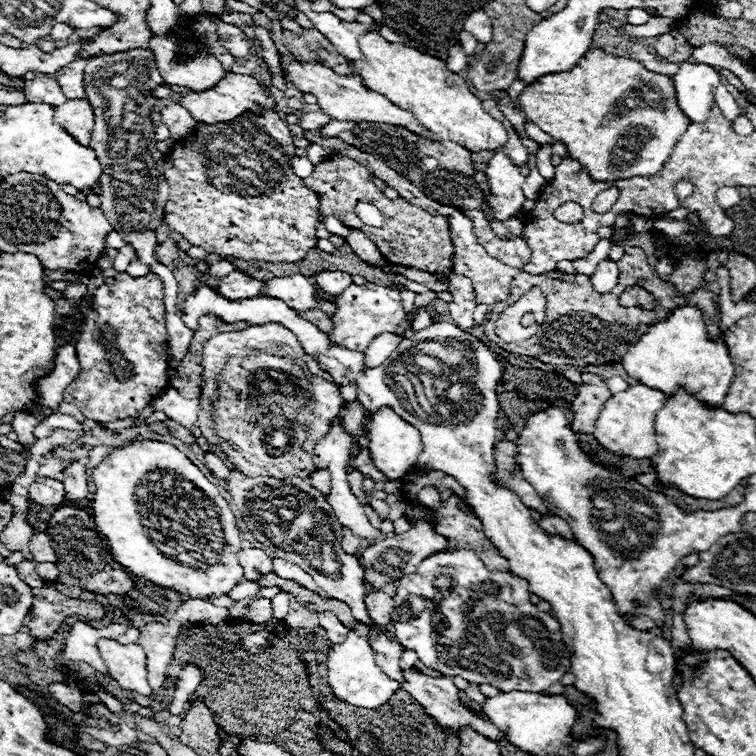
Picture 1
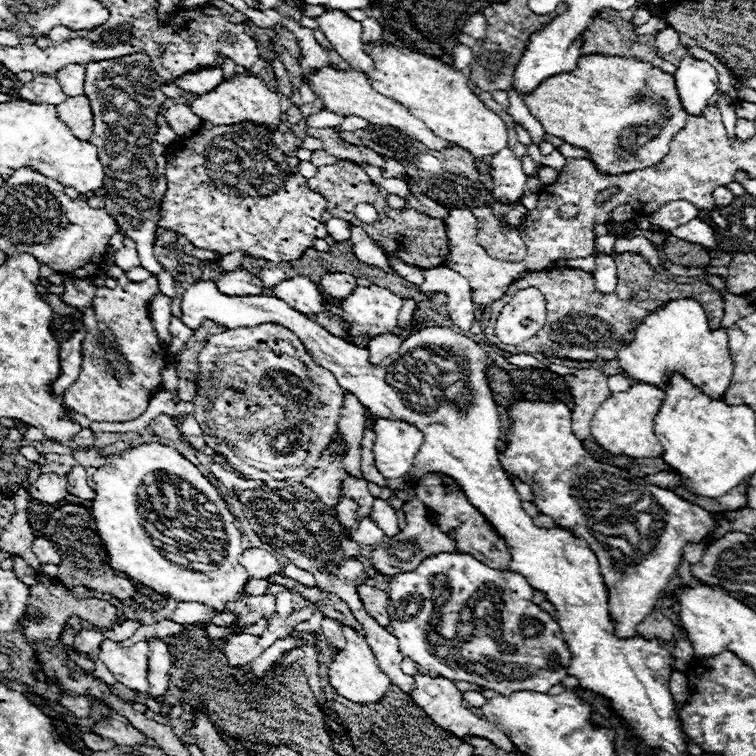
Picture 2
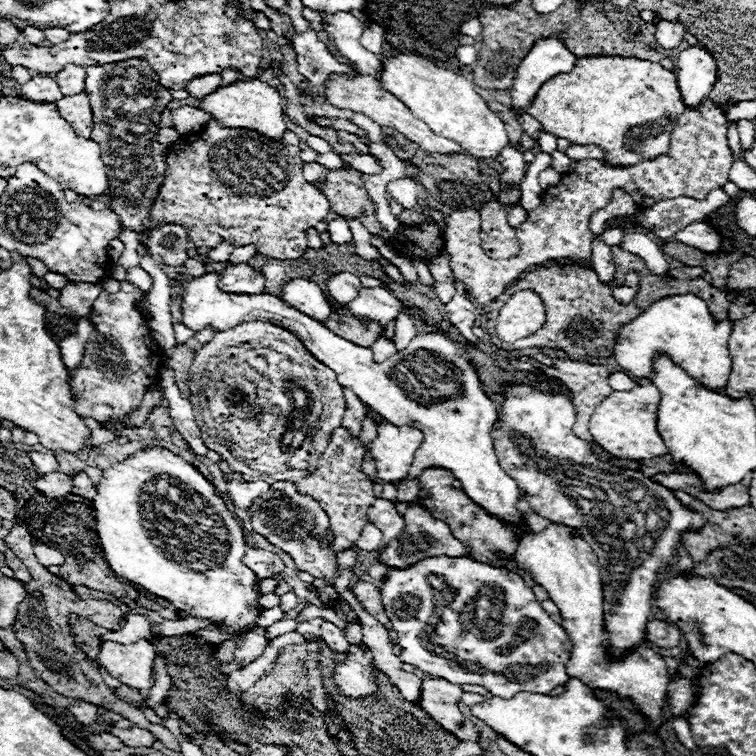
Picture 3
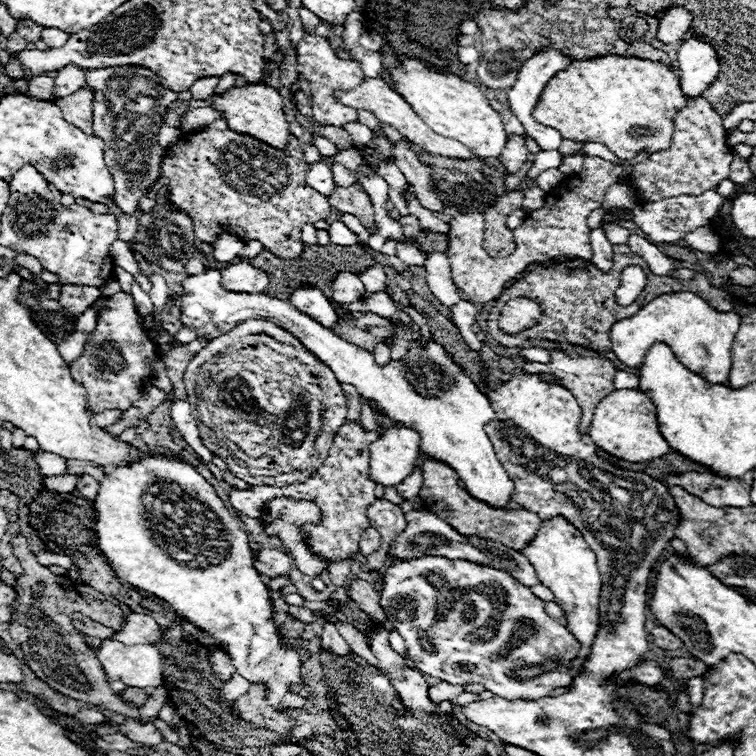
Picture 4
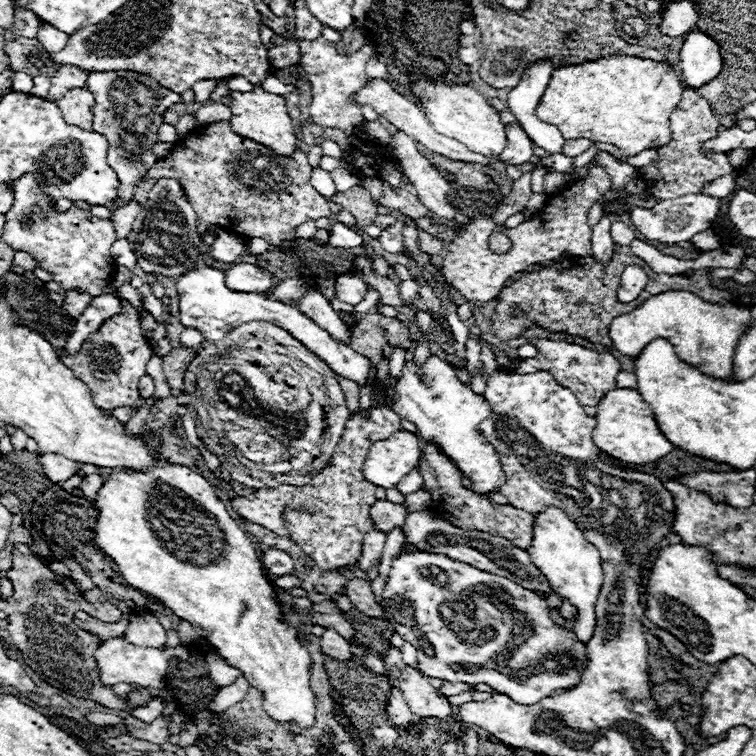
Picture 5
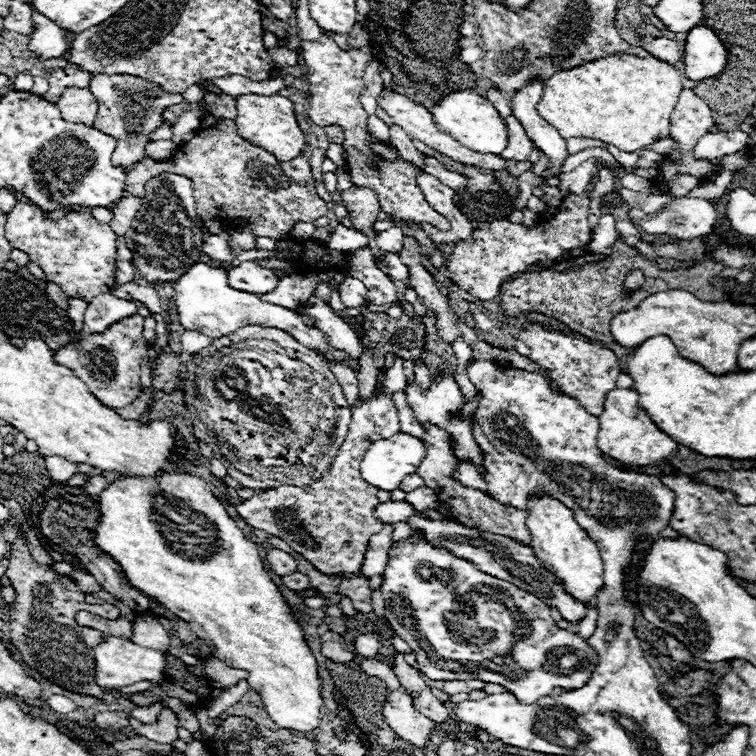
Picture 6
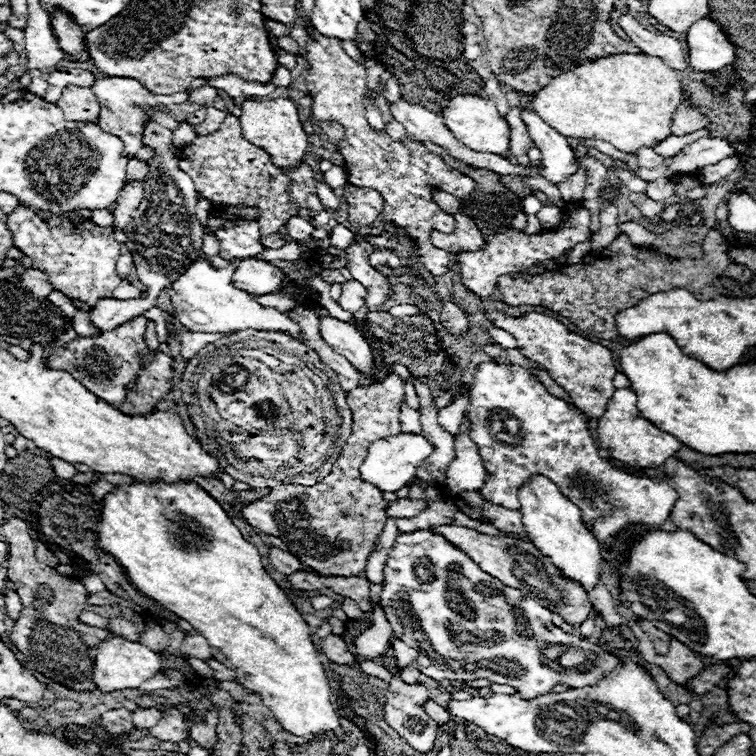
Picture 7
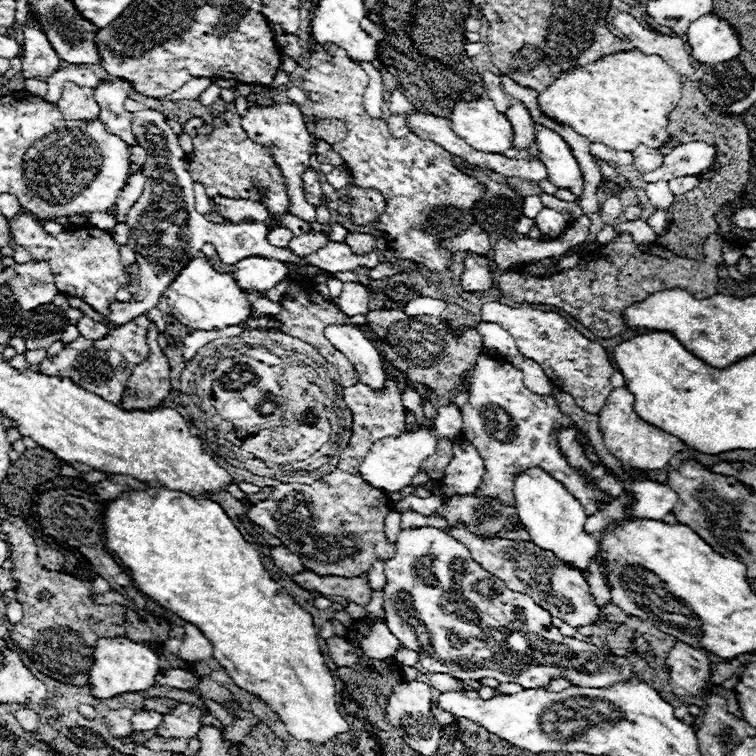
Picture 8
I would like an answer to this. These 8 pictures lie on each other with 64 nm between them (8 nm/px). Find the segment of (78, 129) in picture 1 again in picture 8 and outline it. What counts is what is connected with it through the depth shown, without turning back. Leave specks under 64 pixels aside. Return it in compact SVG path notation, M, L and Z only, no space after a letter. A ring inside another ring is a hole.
M72 82L64 86L62 98L58 100L56 106L68 120L96 120L100 112L94 98L94 90L76 86Z

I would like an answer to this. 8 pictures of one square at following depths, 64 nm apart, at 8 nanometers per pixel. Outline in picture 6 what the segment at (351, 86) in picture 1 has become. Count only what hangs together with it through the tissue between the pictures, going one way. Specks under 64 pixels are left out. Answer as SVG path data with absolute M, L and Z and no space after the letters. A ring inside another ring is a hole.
M382 86L380 98L378 98L378 106L380 106L382 110L386 110L386 114L392 118L392 122L394 122L396 126L404 128L410 138L424 142L426 146L438 150L440 154L444 154L444 156L448 156L448 158L452 158L452 160L456 160L456 162L470 164L470 166L480 166L480 168L486 168L486 170L502 170L502 168L506 168L506 162L504 162L500 156L494 156L494 154L476 154L476 152L464 148L464 146L462 146L460 142L456 142L452 136L440 132L440 130L436 128L434 120L432 120L432 114L430 114L424 106L410 102L406 96L402 96L402 94L398 94L398 92L390 92L390 90L386 90L386 88Z

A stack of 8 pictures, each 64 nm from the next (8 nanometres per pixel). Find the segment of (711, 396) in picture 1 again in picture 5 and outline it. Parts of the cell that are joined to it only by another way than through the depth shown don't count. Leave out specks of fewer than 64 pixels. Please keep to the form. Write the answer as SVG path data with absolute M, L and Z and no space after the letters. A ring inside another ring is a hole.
M670 290L648 298L642 306L638 306L630 314L614 318L610 324L610 338L612 346L632 360L636 360L644 346L650 344L652 340L666 338L674 346L680 360L698 368L706 376L726 380L732 374L734 348L738 344L738 338L744 334L748 320L750 320L748 308L738 308L732 304L716 306L698 298L692 292Z

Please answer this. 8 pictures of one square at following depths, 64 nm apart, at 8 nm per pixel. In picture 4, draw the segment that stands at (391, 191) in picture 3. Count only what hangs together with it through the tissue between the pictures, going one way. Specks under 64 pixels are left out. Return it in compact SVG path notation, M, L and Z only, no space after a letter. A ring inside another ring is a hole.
M406 184L406 186L402 188L402 196L406 198L406 206L408 206L410 214L414 214L414 216L420 220L422 230L430 230L430 232L446 234L448 224L446 224L444 220L440 220L436 212L426 210L426 208L418 202L418 198L416 198L416 190L414 190L414 186L412 186L412 184Z

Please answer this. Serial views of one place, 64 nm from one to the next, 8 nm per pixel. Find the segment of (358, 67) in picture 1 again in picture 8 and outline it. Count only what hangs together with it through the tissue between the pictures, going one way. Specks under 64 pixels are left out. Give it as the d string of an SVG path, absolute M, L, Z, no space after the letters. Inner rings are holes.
M458 100L450 114L450 126L456 136L464 138L472 148L476 148L480 152L502 154L508 148L512 148L512 138L514 138L512 126L508 122L508 118L494 108L492 100L472 100L472 102Z

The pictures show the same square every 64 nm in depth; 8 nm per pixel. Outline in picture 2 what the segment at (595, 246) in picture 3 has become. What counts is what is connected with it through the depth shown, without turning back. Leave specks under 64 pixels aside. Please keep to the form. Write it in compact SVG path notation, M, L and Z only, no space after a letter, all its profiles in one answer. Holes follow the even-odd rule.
M600 254L598 260L596 260L596 272L592 276L596 280L594 282L596 290L606 292L606 294L616 290L618 274L616 274L616 262L614 262L614 258L608 256L608 254Z

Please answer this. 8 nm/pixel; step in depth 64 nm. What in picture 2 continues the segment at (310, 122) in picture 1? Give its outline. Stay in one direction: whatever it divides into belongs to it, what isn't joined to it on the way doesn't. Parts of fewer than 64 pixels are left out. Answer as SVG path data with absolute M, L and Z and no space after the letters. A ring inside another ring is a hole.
M320 110L320 112L316 112L316 114L312 114L312 116L306 118L306 126L308 128L334 128L334 126L342 124L342 120L344 118L332 114L332 112Z

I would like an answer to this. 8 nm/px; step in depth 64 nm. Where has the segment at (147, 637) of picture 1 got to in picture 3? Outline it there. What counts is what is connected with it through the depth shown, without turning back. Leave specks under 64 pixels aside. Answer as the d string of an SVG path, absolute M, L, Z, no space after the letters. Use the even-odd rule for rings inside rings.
M156 654L156 660L154 660L154 676L152 676L152 680L154 680L154 684L152 684L150 694L148 694L146 702L144 702L144 706L148 706L148 708L152 708L156 704L164 704L164 698L166 698L170 686L172 686L170 674L166 672L166 660L160 654Z

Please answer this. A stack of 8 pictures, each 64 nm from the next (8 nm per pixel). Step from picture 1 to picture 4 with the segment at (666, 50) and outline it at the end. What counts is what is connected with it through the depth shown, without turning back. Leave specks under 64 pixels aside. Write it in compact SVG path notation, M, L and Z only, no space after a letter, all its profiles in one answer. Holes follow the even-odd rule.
M684 8L670 10L666 16L660 18L656 38L664 44L674 44L682 40L682 36L690 30L690 22L692 22L692 14L688 10Z

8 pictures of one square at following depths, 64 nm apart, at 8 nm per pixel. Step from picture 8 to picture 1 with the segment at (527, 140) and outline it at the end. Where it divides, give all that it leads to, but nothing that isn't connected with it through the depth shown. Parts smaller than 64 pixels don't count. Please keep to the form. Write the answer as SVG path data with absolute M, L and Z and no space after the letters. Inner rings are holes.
M496 152L488 162L486 176L490 184L490 196L486 196L486 202L492 210L492 218L498 222L512 220L526 200L522 194L522 184L526 178L504 152Z

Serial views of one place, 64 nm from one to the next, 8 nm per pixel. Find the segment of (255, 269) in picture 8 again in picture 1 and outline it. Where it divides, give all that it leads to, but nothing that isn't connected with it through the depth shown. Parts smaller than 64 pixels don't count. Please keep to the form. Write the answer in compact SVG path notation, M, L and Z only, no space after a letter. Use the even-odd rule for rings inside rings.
M230 272L228 276L218 280L218 290L224 298L228 300L244 300L244 298L254 298L262 294L262 282L256 278L250 278L244 272Z

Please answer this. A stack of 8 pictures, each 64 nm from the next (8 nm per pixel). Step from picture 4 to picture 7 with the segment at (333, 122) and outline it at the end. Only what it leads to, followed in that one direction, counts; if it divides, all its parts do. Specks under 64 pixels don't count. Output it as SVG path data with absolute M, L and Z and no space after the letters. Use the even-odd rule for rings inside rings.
M316 36L310 38L304 46L306 60L310 64L306 82L308 94L312 96L310 114L316 122L340 122L346 130L344 140L338 144L340 154L344 156L344 166L348 172L348 182L362 188L372 188L382 194L384 210L382 218L406 228L406 232L416 240L418 260L426 266L426 270L434 276L442 276L448 268L448 252L438 250L430 244L430 230L438 230L450 234L454 230L454 218L442 212L430 196L428 184L442 188L456 198L466 198L474 190L474 180L460 174L458 170L450 170L442 158L428 152L420 142L406 138L404 142L394 142L388 134L378 134L370 128L364 116L364 88L366 88L366 70L364 66L350 58L338 44L336 38Z

